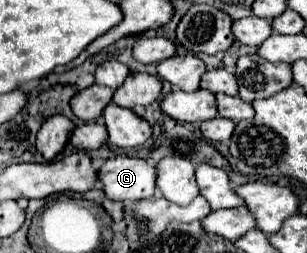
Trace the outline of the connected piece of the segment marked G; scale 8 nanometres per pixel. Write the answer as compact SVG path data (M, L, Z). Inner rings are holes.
M116 156L98 172L104 192L112 200L144 200L156 190L156 164L144 158Z

